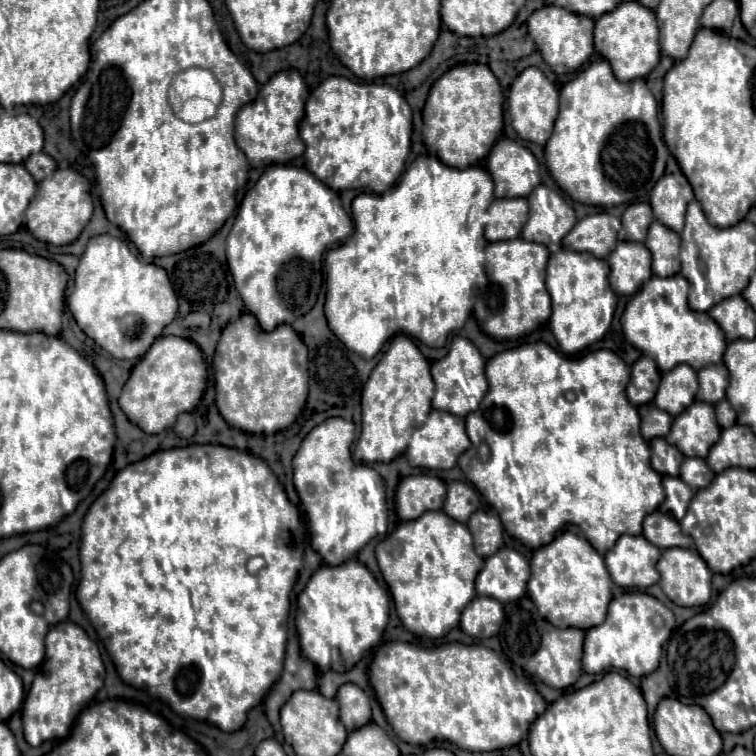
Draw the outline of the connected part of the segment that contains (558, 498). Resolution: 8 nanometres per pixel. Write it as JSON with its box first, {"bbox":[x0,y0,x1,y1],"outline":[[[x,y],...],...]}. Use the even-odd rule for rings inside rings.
{"bbox":[458,342,664,554],"outline":[[[534,342],[534,344],[524,344],[516,350],[510,350],[510,352],[504,352],[492,358],[486,366],[486,380],[490,384],[490,394],[484,398],[478,412],[466,416],[466,432],[468,432],[468,438],[472,440],[472,446],[480,446],[482,442],[486,442],[490,448],[490,456],[488,460],[480,460],[478,454],[462,454],[458,458],[458,466],[462,468],[464,476],[486,498],[486,502],[498,512],[510,536],[518,538],[528,548],[536,550],[540,546],[550,544],[556,532],[562,532],[568,528],[570,532],[586,538],[600,554],[606,554],[606,550],[610,550],[610,546],[614,546],[614,542],[622,534],[642,534],[642,518],[646,514],[652,514],[658,508],[658,504],[662,504],[664,490],[662,490],[662,476],[650,466],[650,448],[646,440],[640,436],[638,408],[630,404],[626,398],[626,386],[630,382],[630,368],[624,364],[620,356],[616,356],[610,350],[596,350],[584,356],[564,356],[556,352],[554,348],[550,348],[546,342]],[[566,394],[572,394],[574,400],[566,398]],[[496,406],[500,406],[502,412],[496,412]]]}

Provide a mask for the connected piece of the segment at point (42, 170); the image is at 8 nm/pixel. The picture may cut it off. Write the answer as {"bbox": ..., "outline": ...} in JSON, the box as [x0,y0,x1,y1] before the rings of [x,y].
{"bbox":[24,152,56,182],"outline":[[[38,152],[38,154],[32,154],[26,162],[24,162],[26,170],[30,170],[32,178],[36,182],[40,182],[42,178],[48,178],[54,170],[56,170],[56,162],[52,156],[48,156],[46,152]]]}

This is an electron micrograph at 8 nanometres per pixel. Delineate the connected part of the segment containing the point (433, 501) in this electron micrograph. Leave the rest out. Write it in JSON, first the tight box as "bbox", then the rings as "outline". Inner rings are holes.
{"bbox":[396,474,446,520],"outline":[[[428,474],[406,476],[396,490],[396,510],[400,520],[420,518],[426,510],[442,510],[446,484]]]}

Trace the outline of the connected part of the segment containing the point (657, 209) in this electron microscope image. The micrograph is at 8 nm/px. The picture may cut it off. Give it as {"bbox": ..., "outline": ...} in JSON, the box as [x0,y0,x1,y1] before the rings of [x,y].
{"bbox":[650,176,694,234],"outline":[[[664,176],[650,194],[650,206],[658,222],[680,234],[684,228],[684,214],[692,198],[694,192],[686,180],[684,184],[678,184],[672,176]]]}

